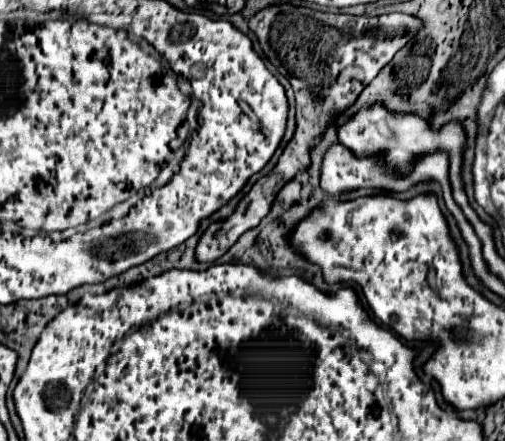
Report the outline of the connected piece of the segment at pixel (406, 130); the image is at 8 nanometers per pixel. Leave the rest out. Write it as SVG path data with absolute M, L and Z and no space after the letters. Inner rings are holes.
M375 101L363 107L359 113L355 113L345 125L337 127L337 137L345 147L353 149L355 155L371 155L373 151L385 151L389 159L397 159L397 169L405 169L413 155L421 151L433 151L431 143L439 143L439 139L447 137L453 131L453 127L463 129L463 125L457 121L449 121L445 127L433 129L431 121L425 117L413 113L389 111L383 105L383 101Z

